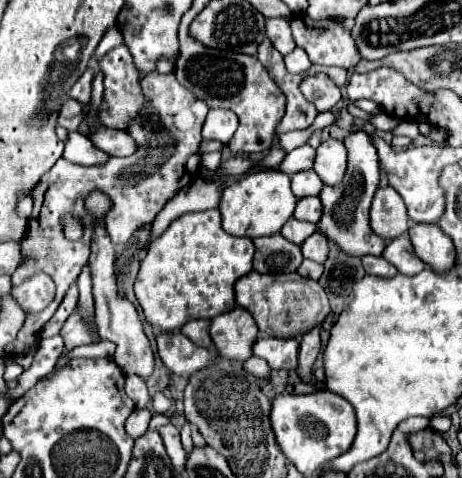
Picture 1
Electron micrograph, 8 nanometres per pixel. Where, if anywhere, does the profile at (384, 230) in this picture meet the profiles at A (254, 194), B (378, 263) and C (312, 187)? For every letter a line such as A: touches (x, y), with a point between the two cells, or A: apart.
A: apart
B: apart
C: apart

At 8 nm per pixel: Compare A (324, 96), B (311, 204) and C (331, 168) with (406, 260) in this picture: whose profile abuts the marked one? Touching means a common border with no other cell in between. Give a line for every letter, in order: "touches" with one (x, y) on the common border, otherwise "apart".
A: apart
B: apart
C: apart

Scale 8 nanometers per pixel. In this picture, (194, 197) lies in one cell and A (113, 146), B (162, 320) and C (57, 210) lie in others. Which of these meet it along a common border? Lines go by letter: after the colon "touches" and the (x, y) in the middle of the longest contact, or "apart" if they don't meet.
A: apart
B: touches (177, 218)
C: touches (170, 198)

